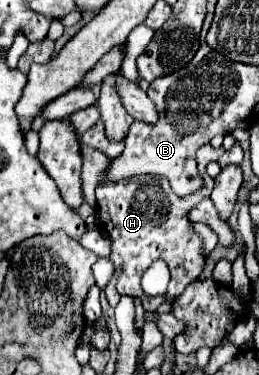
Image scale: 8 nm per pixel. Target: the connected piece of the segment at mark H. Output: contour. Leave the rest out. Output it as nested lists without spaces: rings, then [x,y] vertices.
[[[210,144],[202,146],[196,152],[198,170],[204,178],[204,188],[198,194],[178,198],[168,180],[162,180],[160,176],[138,176],[138,182],[116,182],[116,184],[104,184],[96,188],[96,204],[98,204],[98,222],[102,230],[108,234],[112,240],[112,252],[110,260],[116,268],[116,272],[122,272],[122,276],[116,282],[118,294],[130,294],[142,300],[144,310],[154,312],[164,298],[162,296],[146,296],[140,288],[140,276],[144,270],[158,258],[162,258],[168,268],[170,268],[170,284],[168,284],[168,294],[170,296],[180,296],[184,288],[198,280],[204,268],[204,256],[200,254],[198,246],[198,234],[194,232],[188,212],[194,208],[202,198],[210,196],[214,180],[206,174],[206,164],[218,160],[224,154],[224,148],[212,148]]]

